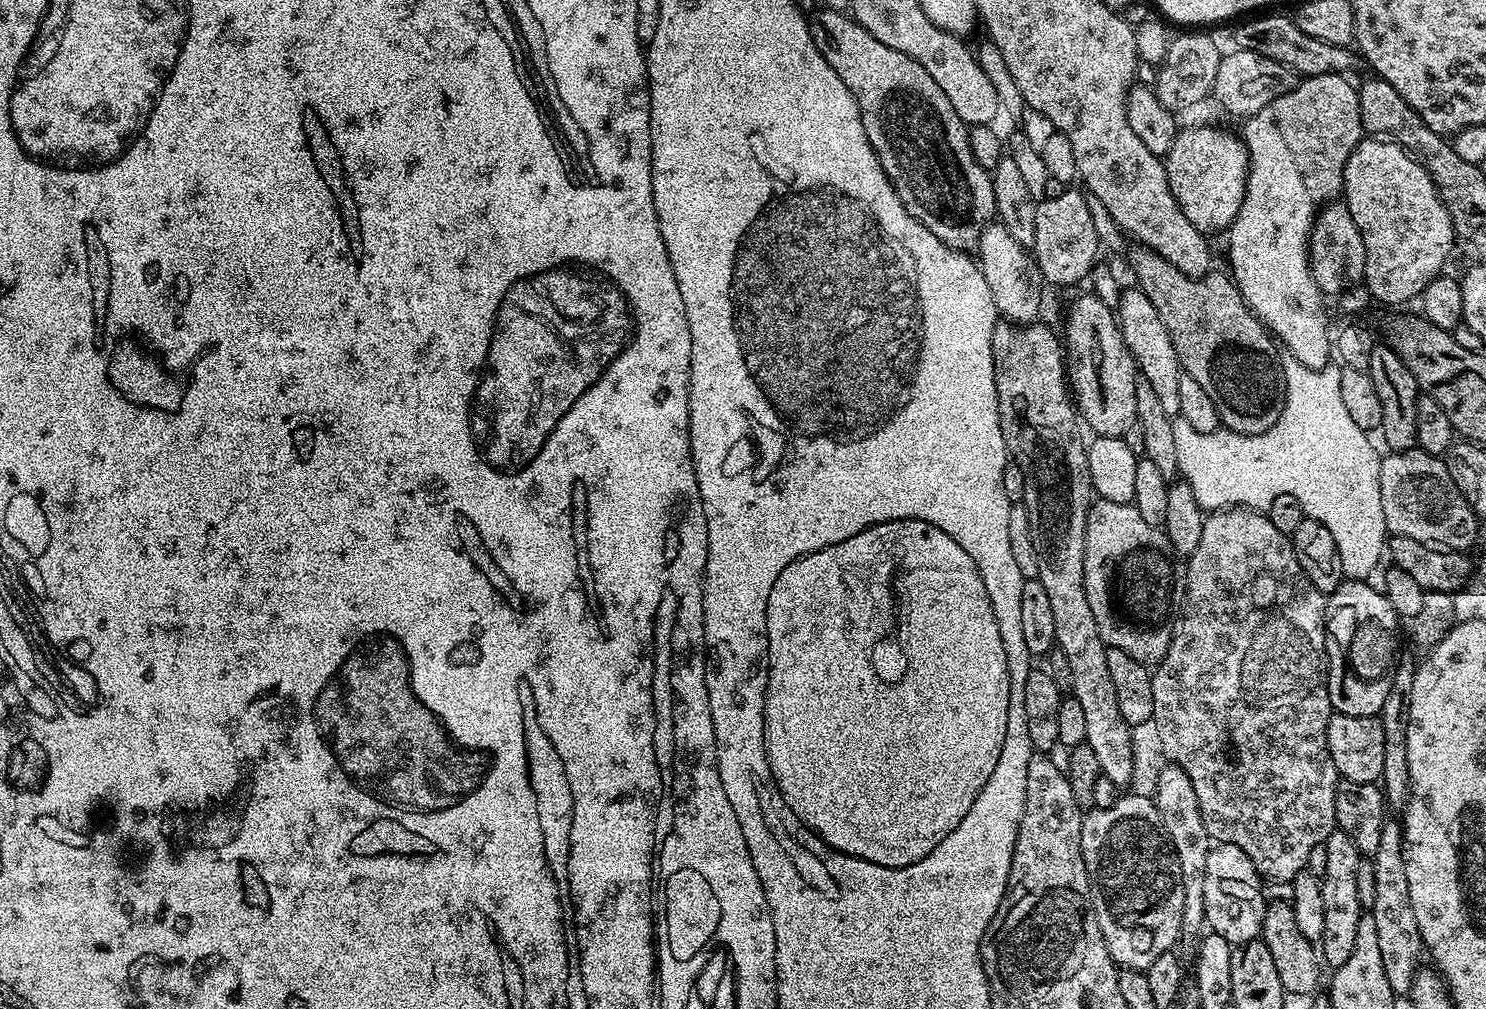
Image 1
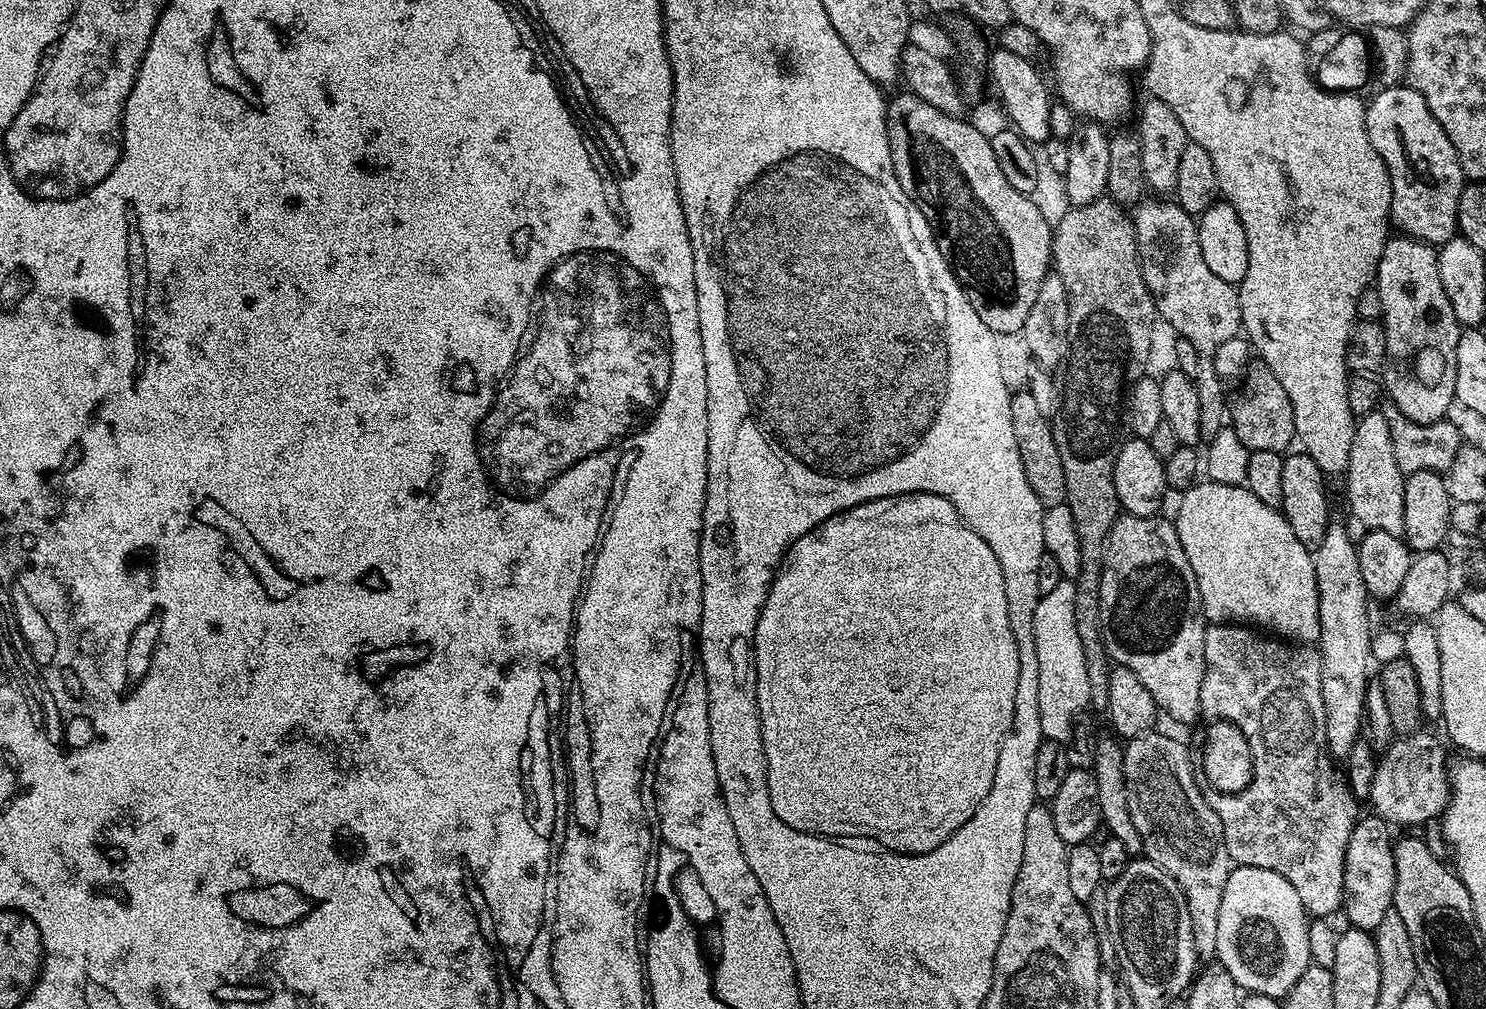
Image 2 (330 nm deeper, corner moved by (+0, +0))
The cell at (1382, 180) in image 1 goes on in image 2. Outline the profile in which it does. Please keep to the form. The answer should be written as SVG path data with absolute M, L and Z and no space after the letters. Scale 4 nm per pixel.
M1397 86L1394 88L1380 88L1377 96L1366 104L1366 130L1370 134L1370 142L1374 142L1374 150L1386 162L1386 170L1390 174L1392 183L1392 214L1391 223L1396 224L1405 236L1412 236L1415 240L1424 240L1427 244L1439 246L1457 235L1456 207L1458 198L1462 194L1466 177L1458 154L1438 118L1430 114L1430 106L1426 106L1426 98L1418 94L1413 88Z

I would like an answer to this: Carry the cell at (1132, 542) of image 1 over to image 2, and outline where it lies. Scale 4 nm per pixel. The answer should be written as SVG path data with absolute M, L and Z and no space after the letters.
M1121 514L1117 516L1114 526L1110 530L1108 540L1104 543L1104 565L1102 566L1102 594L1100 595L1100 621L1102 622L1102 634L1104 635L1104 649L1108 652L1109 661L1126 666L1126 670L1134 670L1142 686L1150 690L1154 697L1157 709L1164 712L1172 720L1180 724L1192 724L1196 719L1201 719L1200 703L1202 702L1202 682L1204 681L1204 630L1206 621L1198 582L1194 578L1194 570L1190 570L1190 558L1186 558L1186 550L1182 550L1182 542L1176 533L1175 523L1171 519L1164 520L1159 516L1130 516Z

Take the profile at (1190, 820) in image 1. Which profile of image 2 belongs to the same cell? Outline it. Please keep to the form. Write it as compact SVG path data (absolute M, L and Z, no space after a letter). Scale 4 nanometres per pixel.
M1153 730L1151 732L1147 732L1146 734L1142 734L1141 736L1135 736L1134 739L1127 741L1123 745L1124 750L1124 781L1126 782L1126 790L1128 791L1128 805L1130 806L1130 818L1134 818L1134 827L1138 829L1138 834L1142 834L1142 846L1144 847L1143 855L1156 863L1156 865L1162 870L1166 870L1166 874L1170 874L1174 878L1174 882L1178 882L1178 886L1182 890L1182 894L1186 898L1186 906L1190 910L1190 918L1192 919L1192 933L1194 934L1194 938L1196 939L1196 951L1197 953L1204 954L1204 952L1208 952L1208 954L1215 953L1216 951L1216 939L1218 938L1218 906L1222 906L1222 890L1226 890L1226 878L1230 878L1230 874L1232 873L1232 869L1234 867L1232 863L1232 859L1230 858L1230 854L1226 850L1226 842L1224 841L1224 835L1222 834L1222 822L1218 818L1218 814L1214 814L1214 810L1210 807L1210 805L1206 802L1206 798L1204 797L1201 785L1196 785L1196 774L1198 778L1198 772L1195 768L1192 769L1192 756L1188 753L1188 748L1183 744L1180 740L1175 740L1172 736L1163 736L1160 733L1160 730Z

